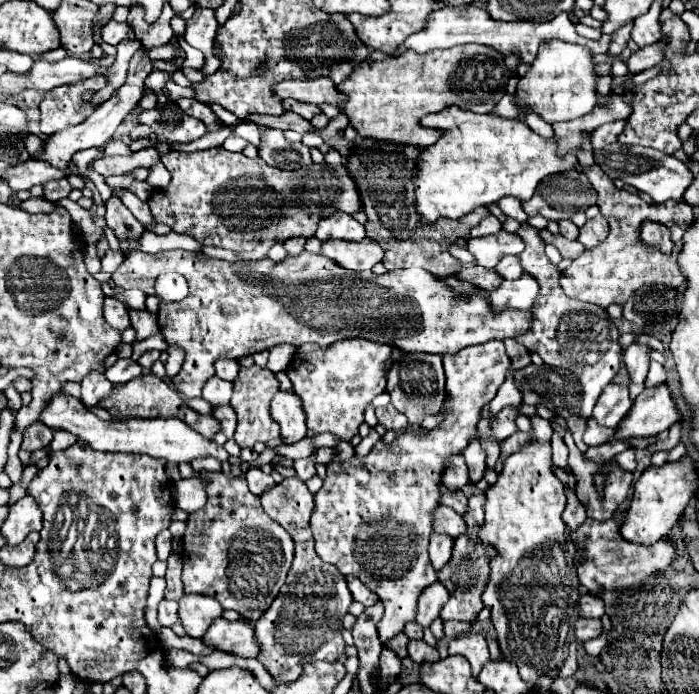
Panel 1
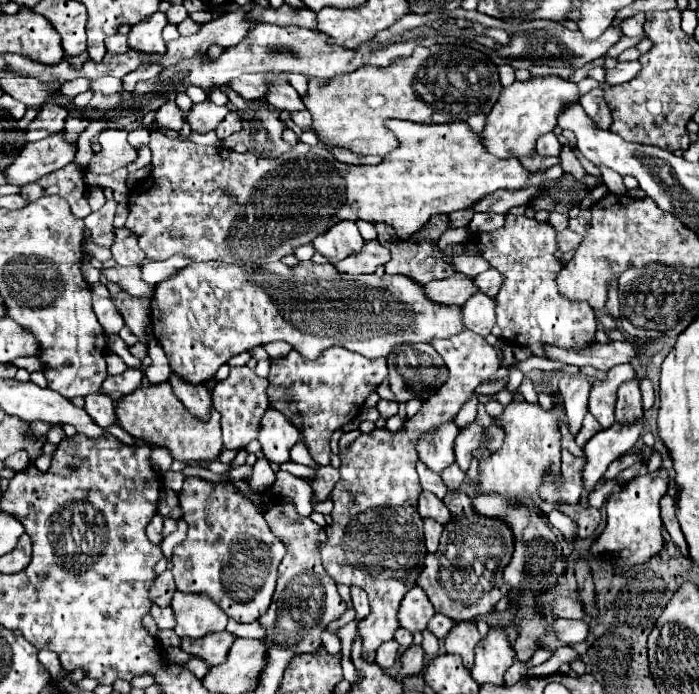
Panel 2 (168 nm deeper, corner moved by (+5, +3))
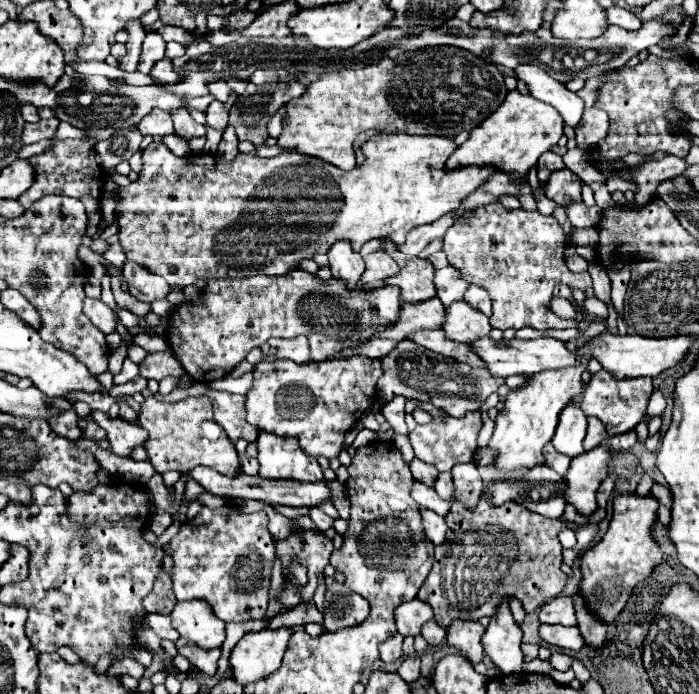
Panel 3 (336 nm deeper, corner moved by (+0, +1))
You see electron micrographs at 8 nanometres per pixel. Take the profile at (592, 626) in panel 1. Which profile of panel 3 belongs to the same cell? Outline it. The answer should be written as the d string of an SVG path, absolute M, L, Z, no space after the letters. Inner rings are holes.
M541 624L539 628L539 636L543 638L545 644L551 644L551 646L557 646L557 648L563 648L563 650L581 650L585 644L583 644L583 638L579 636L579 628L571 626L551 626L551 624Z

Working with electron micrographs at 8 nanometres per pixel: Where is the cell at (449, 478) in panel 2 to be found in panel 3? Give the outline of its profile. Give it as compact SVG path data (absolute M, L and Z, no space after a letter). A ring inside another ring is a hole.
M443 472L437 476L435 480L435 490L443 500L451 500L453 498L453 480L449 472Z

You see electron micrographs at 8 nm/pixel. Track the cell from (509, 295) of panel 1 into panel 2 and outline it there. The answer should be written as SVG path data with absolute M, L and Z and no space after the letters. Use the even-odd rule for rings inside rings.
M474 294L466 304L464 304L464 322L466 328L470 328L476 334L488 336L494 328L494 318L496 318L496 298L488 294Z

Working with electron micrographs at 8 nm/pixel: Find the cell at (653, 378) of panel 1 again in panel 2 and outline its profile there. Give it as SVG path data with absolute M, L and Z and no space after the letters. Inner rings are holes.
M648 376L642 378L640 390L642 390L642 406L644 406L644 410L648 410L654 404L654 386L652 386L652 382L650 382Z

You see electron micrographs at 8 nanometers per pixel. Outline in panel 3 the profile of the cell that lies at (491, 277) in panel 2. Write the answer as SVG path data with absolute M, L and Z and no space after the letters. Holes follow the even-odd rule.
M467 288L465 298L463 298L471 308L481 310L485 316L491 316L491 300L487 296L487 292L483 292L483 288Z

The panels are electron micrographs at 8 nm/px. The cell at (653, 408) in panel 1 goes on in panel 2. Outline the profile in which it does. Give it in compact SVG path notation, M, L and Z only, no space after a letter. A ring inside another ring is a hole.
M644 416L638 418L634 424L620 424L614 422L614 426L598 432L594 438L590 438L590 442L584 448L586 454L586 466L582 472L582 480L584 480L584 488L592 490L594 484L602 478L602 474L606 472L606 468L622 454L630 452L638 440L640 434L644 430Z

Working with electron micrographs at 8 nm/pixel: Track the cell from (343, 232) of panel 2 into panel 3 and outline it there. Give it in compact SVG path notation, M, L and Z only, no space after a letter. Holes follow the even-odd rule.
M347 242L333 244L331 250L327 252L327 256L329 256L329 268L331 268L333 278L343 280L347 290L355 290L357 282L365 270L363 258L357 252L353 252L351 244L347 244Z

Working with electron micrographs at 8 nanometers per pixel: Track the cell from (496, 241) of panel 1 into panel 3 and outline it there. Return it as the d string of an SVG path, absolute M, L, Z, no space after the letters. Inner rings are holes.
M445 266L435 270L435 290L437 290L437 298L447 306L451 302L459 302L463 300L465 290L469 288L469 284L465 280L459 280L459 272L455 272L455 268Z

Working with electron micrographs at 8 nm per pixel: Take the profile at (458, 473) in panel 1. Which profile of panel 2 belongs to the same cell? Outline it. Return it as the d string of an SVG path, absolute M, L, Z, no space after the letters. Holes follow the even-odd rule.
M456 424L438 426L430 434L424 434L418 440L418 456L420 460L436 474L440 474L446 466L454 462L454 438L458 434Z

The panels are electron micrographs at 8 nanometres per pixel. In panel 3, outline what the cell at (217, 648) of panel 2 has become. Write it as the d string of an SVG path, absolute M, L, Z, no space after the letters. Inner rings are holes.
M179 638L175 642L175 646L177 646L177 652L191 662L191 666L199 668L205 674L215 674L217 672L217 660L221 656L219 648L217 650L203 650L203 648L199 648L197 644L193 644L185 638Z

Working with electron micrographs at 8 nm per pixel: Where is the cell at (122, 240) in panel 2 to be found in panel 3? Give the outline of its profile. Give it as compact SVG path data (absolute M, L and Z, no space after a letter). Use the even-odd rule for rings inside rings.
M127 262L123 266L123 276L127 278L129 292L141 302L151 304L153 300L163 300L171 292L171 286L165 282L165 278L155 276L137 264Z

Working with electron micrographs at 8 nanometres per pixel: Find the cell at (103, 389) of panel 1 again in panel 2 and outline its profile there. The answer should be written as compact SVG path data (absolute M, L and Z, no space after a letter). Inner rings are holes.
M94 392L94 394L88 394L84 398L84 410L92 416L92 420L102 426L102 428L108 428L112 424L116 424L116 416L114 416L114 400L104 394L104 392Z

